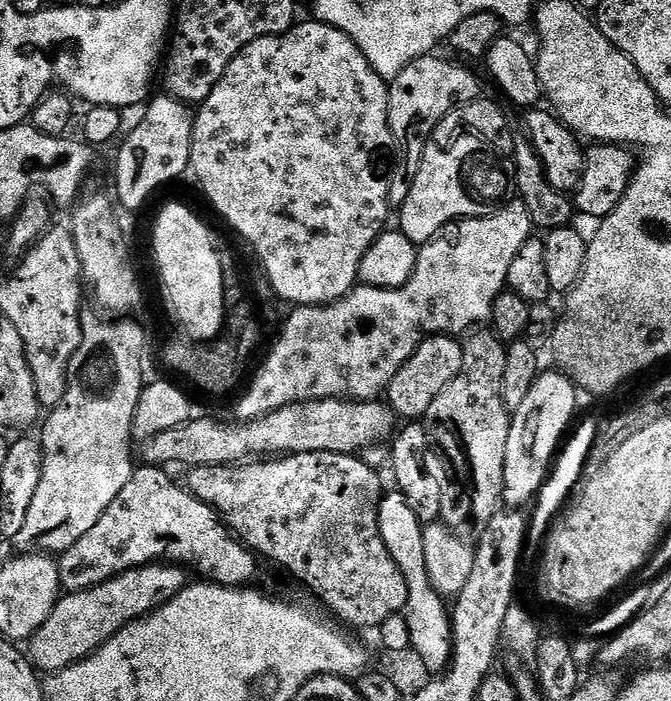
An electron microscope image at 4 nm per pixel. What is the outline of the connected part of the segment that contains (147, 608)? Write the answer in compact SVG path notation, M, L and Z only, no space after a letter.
M172 562L141 564L129 572L117 572L111 580L83 588L80 592L68 592L57 600L50 618L33 634L30 641L30 659L41 673L51 674L69 668L98 650L118 630L131 620L156 611L161 604L175 598L186 587L185 569Z

